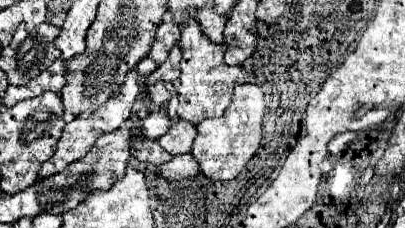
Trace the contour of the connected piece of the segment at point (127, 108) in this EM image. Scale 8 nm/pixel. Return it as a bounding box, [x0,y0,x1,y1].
[40,67,140,179]

